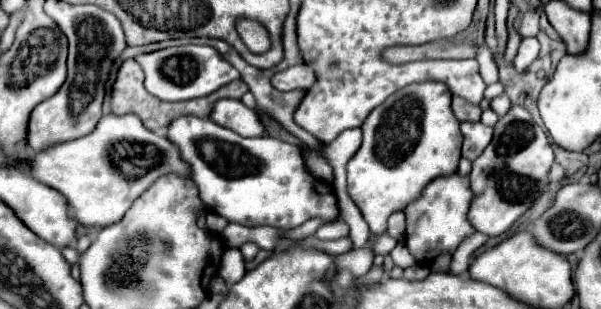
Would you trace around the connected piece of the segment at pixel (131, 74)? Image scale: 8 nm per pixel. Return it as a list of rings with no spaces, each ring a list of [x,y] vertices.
[[[128,59],[122,61],[120,69],[118,69],[117,78],[112,85],[112,99],[110,99],[110,107],[112,107],[112,113],[114,115],[128,115],[128,113],[134,113],[142,119],[142,123],[158,133],[158,135],[166,135],[168,131],[168,125],[180,117],[180,115],[196,115],[196,117],[208,117],[212,113],[212,107],[218,99],[242,99],[242,95],[248,91],[248,87],[242,83],[242,81],[232,81],[228,85],[224,85],[222,89],[214,91],[212,95],[206,95],[206,97],[200,97],[200,99],[190,99],[190,101],[180,101],[180,103],[164,103],[160,99],[156,99],[154,95],[150,95],[146,89],[144,89],[144,73],[140,67],[128,67]]]

